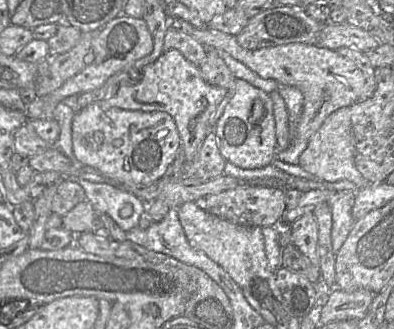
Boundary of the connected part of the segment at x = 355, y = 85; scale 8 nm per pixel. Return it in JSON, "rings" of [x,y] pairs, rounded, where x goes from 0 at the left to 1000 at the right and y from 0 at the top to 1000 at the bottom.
{"rings":[[[429,49],[429,79],[459,88],[528,149],[581,161],[670,240],[756,267],[772,292],[772,313],[746,419],[787,426],[840,343],[934,301],[954,271],[954,222],[924,225],[893,182],[805,134],[739,131],[629,152],[607,137],[594,106],[525,82],[497,85],[457,55]]]}

